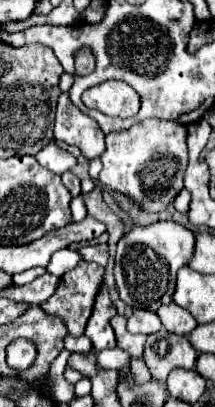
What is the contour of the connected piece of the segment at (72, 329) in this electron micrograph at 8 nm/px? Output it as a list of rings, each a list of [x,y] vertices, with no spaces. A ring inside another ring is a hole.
[[[80,262],[76,268],[72,268],[60,278],[56,292],[41,307],[48,314],[60,316],[72,336],[80,336],[84,334],[102,282],[102,266]]]

